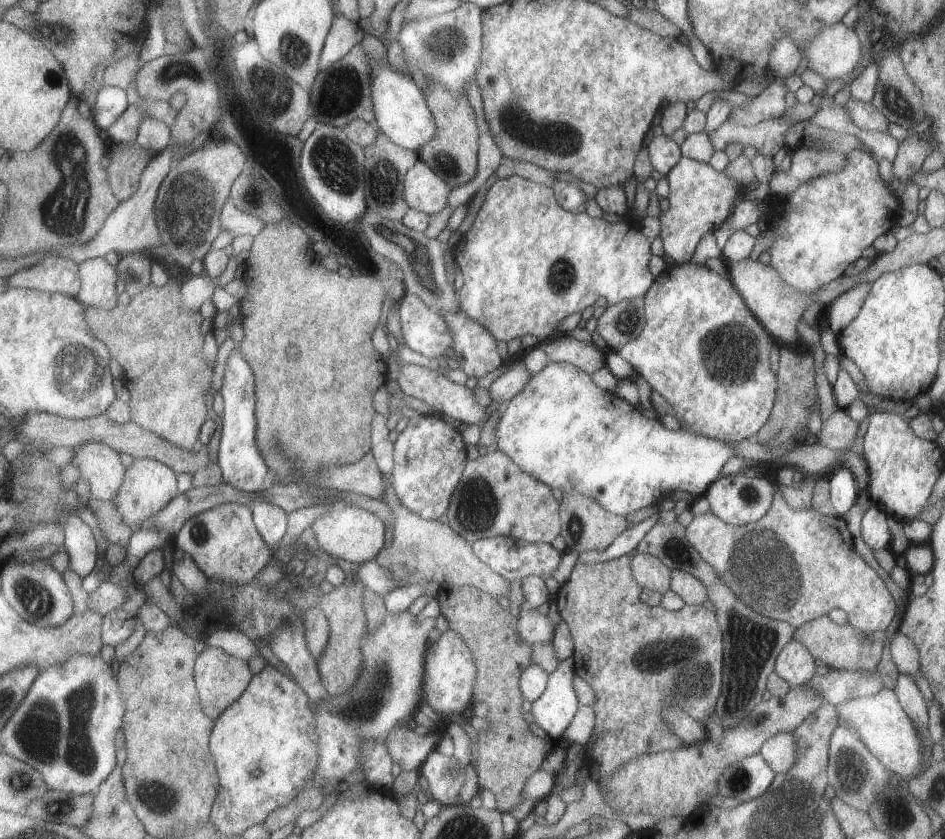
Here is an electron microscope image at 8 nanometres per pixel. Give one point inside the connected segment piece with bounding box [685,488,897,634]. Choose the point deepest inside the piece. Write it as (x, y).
(794, 565)

